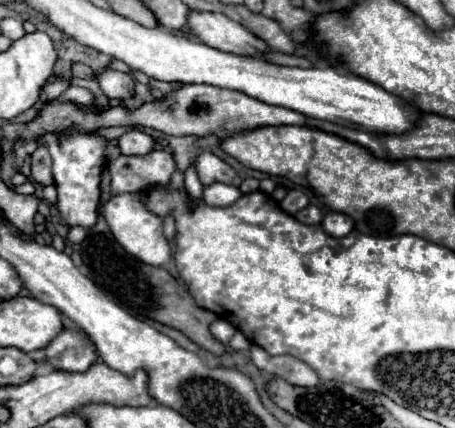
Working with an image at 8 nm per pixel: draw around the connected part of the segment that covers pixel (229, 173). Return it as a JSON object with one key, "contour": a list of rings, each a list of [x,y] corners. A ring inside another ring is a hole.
{"contour":[[[200,154],[194,162],[196,170],[198,170],[198,176],[200,176],[200,182],[204,186],[210,186],[210,184],[216,184],[216,182],[222,182],[222,184],[228,184],[228,186],[234,186],[238,188],[242,178],[224,162],[220,160],[218,156],[214,154]]]}

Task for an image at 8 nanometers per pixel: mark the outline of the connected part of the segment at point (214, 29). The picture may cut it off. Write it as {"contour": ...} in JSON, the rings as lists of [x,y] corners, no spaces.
{"contour":[[[190,10],[186,24],[194,38],[222,52],[262,58],[262,52],[268,50],[264,40],[256,40],[252,32],[248,32],[242,24],[236,24],[222,12]]]}

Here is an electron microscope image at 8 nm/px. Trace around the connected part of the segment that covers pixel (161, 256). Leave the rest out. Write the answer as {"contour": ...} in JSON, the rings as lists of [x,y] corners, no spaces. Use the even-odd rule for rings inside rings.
{"contour":[[[112,194],[110,200],[100,206],[100,214],[108,222],[114,238],[124,246],[124,250],[144,264],[162,266],[172,258],[170,242],[162,232],[162,218],[146,208],[144,194]]]}

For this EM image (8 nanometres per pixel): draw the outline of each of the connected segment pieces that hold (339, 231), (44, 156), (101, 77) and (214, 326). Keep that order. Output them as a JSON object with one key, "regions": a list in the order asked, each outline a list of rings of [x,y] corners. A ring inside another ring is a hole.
{"regions":[[[[328,212],[322,220],[322,228],[332,238],[344,238],[354,228],[354,220],[346,214],[340,214],[340,212]]],[[[40,144],[36,151],[31,155],[31,178],[38,184],[48,186],[53,183],[52,159],[47,147]]],[[[104,68],[98,74],[94,74],[94,80],[98,82],[100,90],[108,98],[130,98],[134,96],[134,78],[130,74]]],[[[218,318],[216,322],[212,322],[212,324],[210,324],[210,332],[212,332],[212,336],[216,336],[216,340],[220,340],[222,344],[228,344],[228,342],[230,342],[230,338],[234,336],[236,328],[234,328],[228,320]]]]}

